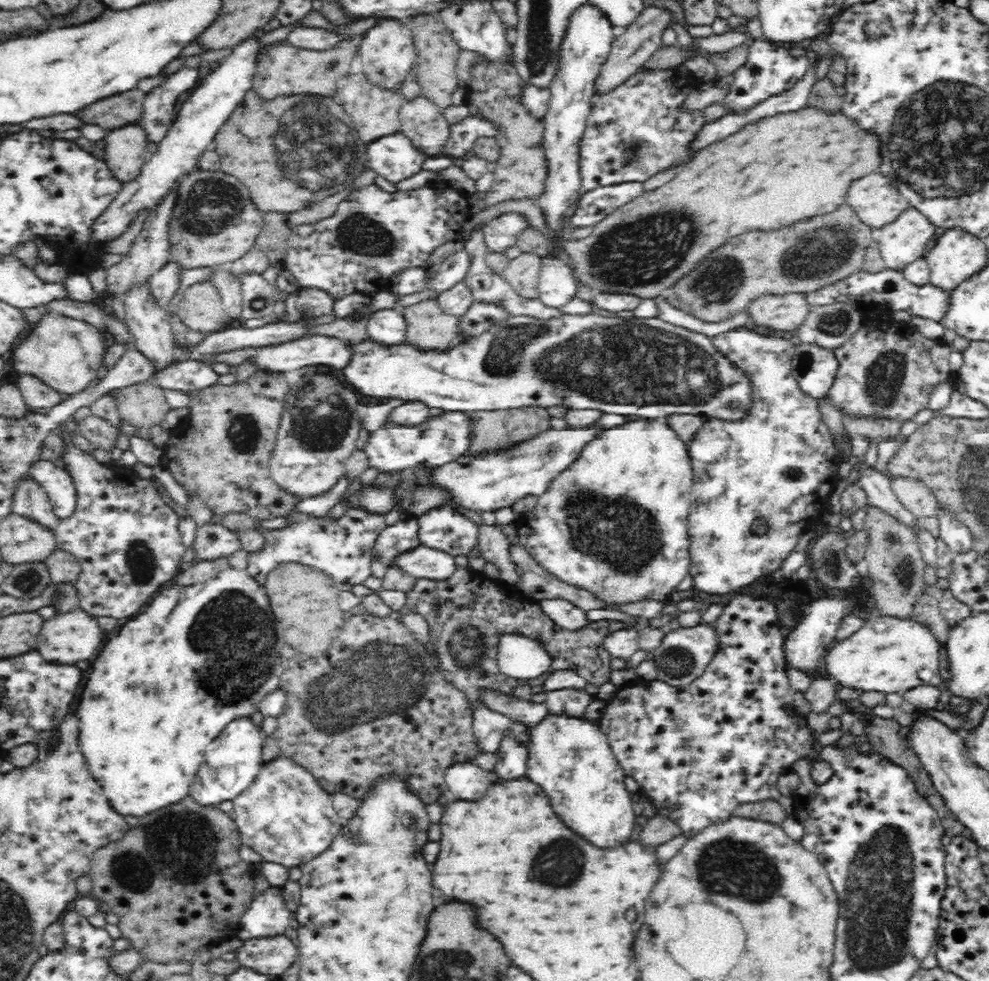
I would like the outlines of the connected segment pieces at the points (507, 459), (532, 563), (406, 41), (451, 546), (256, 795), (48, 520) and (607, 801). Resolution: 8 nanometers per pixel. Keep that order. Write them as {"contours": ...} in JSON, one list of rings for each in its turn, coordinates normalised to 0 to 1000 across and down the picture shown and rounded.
{"contours":[[[[602,432],[588,436],[556,437],[508,461],[487,463],[483,467],[464,465],[450,475],[433,479],[436,481],[435,493],[451,496],[460,512],[478,521],[501,521],[517,517],[525,508],[551,504],[556,493],[584,470],[592,455],[604,448],[610,438]]],[[[518,556],[516,565],[526,582],[520,601],[533,610],[542,614],[551,611],[569,611],[592,623],[609,620],[609,613],[605,613],[601,606],[586,601],[553,584],[552,580],[548,579],[528,557]]],[[[389,19],[367,35],[362,55],[371,80],[388,91],[398,93],[414,80],[413,72],[419,70],[422,52],[414,25],[400,19]]],[[[455,516],[441,517],[420,528],[425,555],[457,567],[473,567],[482,557],[484,537]]],[[[287,771],[268,778],[252,803],[234,818],[236,825],[233,831],[241,841],[244,860],[256,864],[266,877],[286,881],[293,886],[303,884],[314,875],[326,871],[345,849],[348,841],[345,832],[338,824],[336,809],[322,799],[313,786]]],[[[29,486],[16,495],[13,521],[16,525],[30,528],[54,543],[59,540],[63,532],[63,529],[55,524],[47,502]]],[[[552,728],[552,732],[548,732],[542,740],[535,742],[536,754],[533,756],[532,761],[534,761],[534,777],[532,777],[532,793],[538,795],[540,799],[544,799],[552,811],[556,813],[556,820],[560,824],[560,828],[564,830],[564,834],[576,844],[580,846],[582,850],[586,850],[588,854],[597,856],[601,862],[605,864],[621,864],[621,862],[629,862],[631,858],[635,858],[639,848],[641,848],[642,841],[642,832],[641,826],[639,825],[639,813],[637,812],[638,807],[635,806],[631,799],[632,787],[628,782],[628,779],[625,777],[625,774],[622,772],[620,765],[617,760],[617,751],[613,749],[612,745],[608,743],[604,736],[595,734],[590,731],[580,732],[574,728]]]]}

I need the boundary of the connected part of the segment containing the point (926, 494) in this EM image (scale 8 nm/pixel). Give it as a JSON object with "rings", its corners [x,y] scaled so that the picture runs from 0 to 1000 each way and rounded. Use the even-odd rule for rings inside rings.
{"rings":[[[902,487],[901,499],[915,519],[920,520],[928,529],[946,527],[948,511],[932,491],[922,487]]]}

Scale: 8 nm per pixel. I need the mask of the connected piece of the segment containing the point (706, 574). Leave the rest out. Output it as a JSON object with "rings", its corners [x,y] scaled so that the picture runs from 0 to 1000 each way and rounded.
{"rings":[[[744,334],[734,339],[728,339],[719,345],[720,352],[734,367],[738,368],[740,374],[750,378],[752,385],[758,388],[758,402],[760,410],[754,416],[754,424],[746,428],[736,428],[735,426],[726,426],[725,424],[714,424],[708,434],[702,440],[702,446],[696,451],[696,460],[699,468],[699,479],[701,480],[701,499],[700,499],[700,518],[698,518],[698,528],[696,528],[696,544],[698,544],[698,579],[697,587],[701,590],[701,600],[716,603],[716,606],[742,606],[756,595],[762,595],[764,591],[772,589],[781,584],[788,585],[790,575],[795,568],[805,559],[807,548],[817,541],[820,536],[835,522],[838,516],[837,510],[842,504],[850,486],[848,485],[849,466],[845,465],[847,460],[843,455],[839,437],[831,429],[829,419],[827,418],[828,407],[815,403],[807,394],[807,388],[799,381],[800,367],[804,358],[804,352],[799,347],[787,345],[787,343],[778,343],[764,339],[760,336]]]}

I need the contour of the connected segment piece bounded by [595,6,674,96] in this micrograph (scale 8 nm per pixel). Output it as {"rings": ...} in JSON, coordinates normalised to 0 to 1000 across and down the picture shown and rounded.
{"rings":[[[653,6],[643,21],[633,28],[631,35],[622,39],[618,53],[615,55],[613,63],[608,67],[605,76],[602,86],[603,97],[616,95],[647,72],[647,68],[655,63],[655,59],[669,48],[669,34],[677,27],[679,20],[681,20],[681,14],[677,10],[671,10],[665,6]]]}

